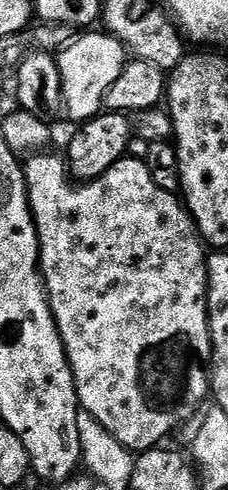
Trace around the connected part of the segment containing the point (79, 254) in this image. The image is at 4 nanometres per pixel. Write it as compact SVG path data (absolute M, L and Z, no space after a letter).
M36 152L31 155L23 163L22 169L24 171L24 183L28 189L28 203L32 209L32 218L36 221L36 231L38 232L38 240L40 241L40 272L44 279L44 292L48 296L48 306L52 310L52 315L56 321L58 332L62 336L62 344L64 351L68 357L68 363L72 369L72 375L76 381L76 394L80 397L81 407L87 413L93 414L94 417L106 428L106 432L110 432L117 438L120 443L124 445L127 450L133 452L143 452L161 445L160 442L167 434L172 434L179 428L183 422L188 422L196 414L196 409L203 404L204 401L209 401L210 398L210 363L212 361L212 333L210 332L210 324L208 323L208 259L206 257L206 246L199 234L196 232L196 226L192 223L192 218L188 214L188 210L184 206L183 201L176 194L166 192L162 188L158 188L158 184L154 184L154 180L150 176L150 168L147 161L140 162L133 156L121 157L101 178L95 178L93 182L87 184L77 185L77 190L72 190L73 183L70 181L68 168L63 157L55 158L48 152Z

